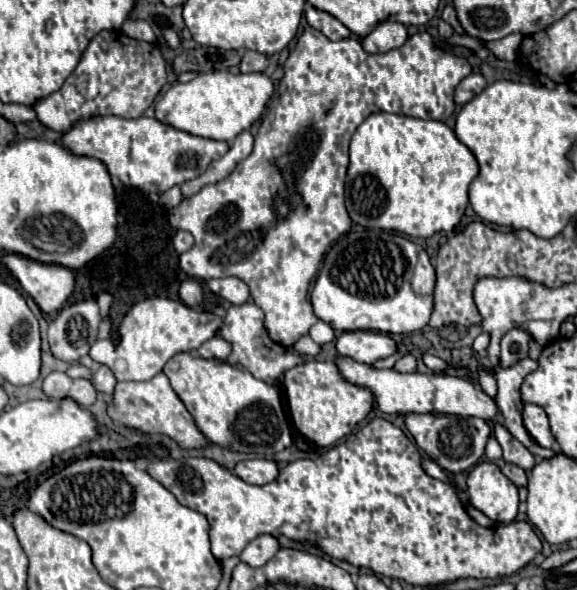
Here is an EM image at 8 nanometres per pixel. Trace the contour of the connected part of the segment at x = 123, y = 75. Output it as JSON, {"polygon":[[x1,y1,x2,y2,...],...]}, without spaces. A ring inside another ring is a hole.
{"polygon":[[102,30,96,34,88,48,82,54,76,70,66,78,64,86,38,100,34,110,38,120,56,130,66,132,80,118,90,116,120,116,120,118,140,118,146,108,154,104,154,98,166,84,166,62,162,58,160,48,150,42,138,42,124,32],[84,78,86,78,86,94,84,94]]}

